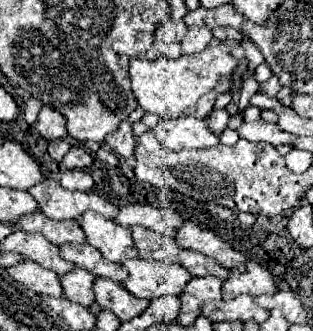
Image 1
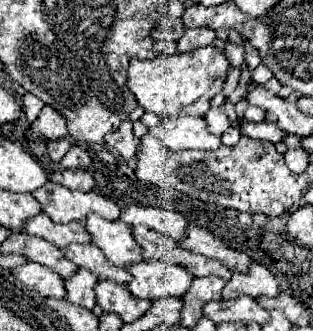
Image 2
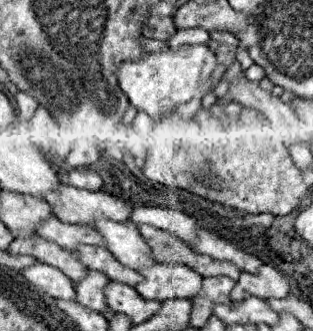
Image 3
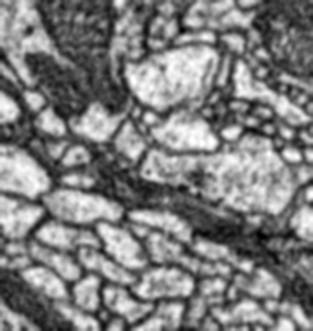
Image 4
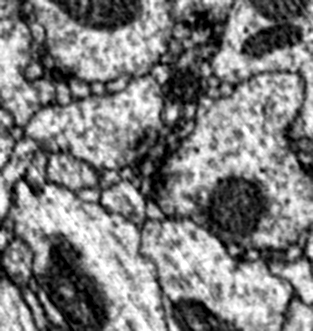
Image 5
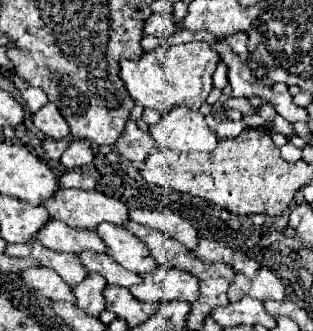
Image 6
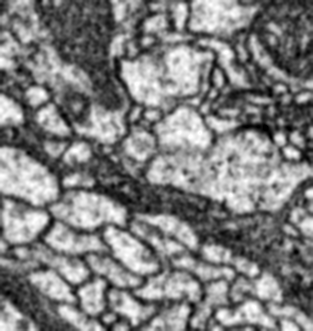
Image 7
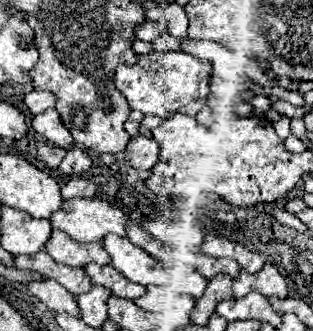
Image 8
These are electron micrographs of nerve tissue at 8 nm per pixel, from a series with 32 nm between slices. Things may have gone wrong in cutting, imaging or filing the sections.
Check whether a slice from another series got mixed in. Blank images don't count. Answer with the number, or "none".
5

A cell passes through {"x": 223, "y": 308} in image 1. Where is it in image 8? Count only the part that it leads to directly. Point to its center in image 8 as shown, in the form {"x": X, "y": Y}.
{"x": 253, "y": 307}

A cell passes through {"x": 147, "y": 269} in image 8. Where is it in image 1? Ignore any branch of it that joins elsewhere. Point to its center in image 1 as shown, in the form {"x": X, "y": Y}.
{"x": 114, "y": 241}

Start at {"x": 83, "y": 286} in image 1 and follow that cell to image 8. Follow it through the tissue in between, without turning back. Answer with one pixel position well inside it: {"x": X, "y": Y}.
{"x": 93, "y": 306}

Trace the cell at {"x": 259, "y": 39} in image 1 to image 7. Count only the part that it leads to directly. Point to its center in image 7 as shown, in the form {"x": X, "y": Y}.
{"x": 296, "y": 39}

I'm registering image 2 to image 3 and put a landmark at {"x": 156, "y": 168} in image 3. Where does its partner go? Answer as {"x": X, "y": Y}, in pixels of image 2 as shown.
{"x": 149, "y": 169}

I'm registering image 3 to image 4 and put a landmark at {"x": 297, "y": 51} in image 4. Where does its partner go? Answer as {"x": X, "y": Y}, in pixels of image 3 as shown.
{"x": 290, "y": 51}

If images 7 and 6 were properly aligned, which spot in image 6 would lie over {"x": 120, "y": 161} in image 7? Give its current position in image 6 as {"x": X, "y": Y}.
{"x": 120, "y": 161}

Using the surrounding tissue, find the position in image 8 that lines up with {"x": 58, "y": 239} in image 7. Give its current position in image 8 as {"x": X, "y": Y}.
{"x": 57, "y": 247}

